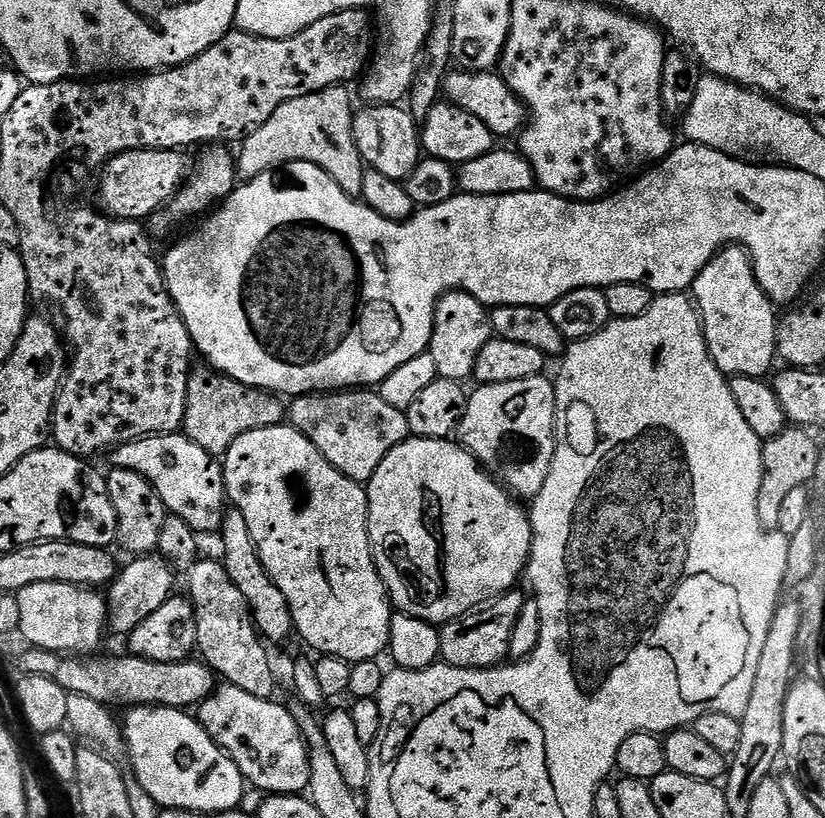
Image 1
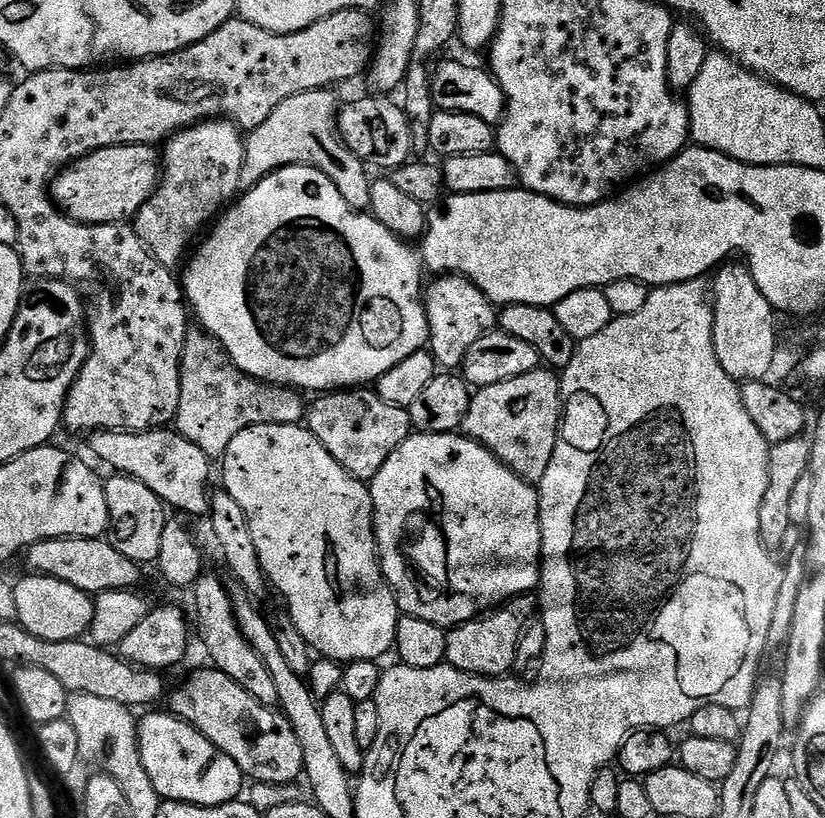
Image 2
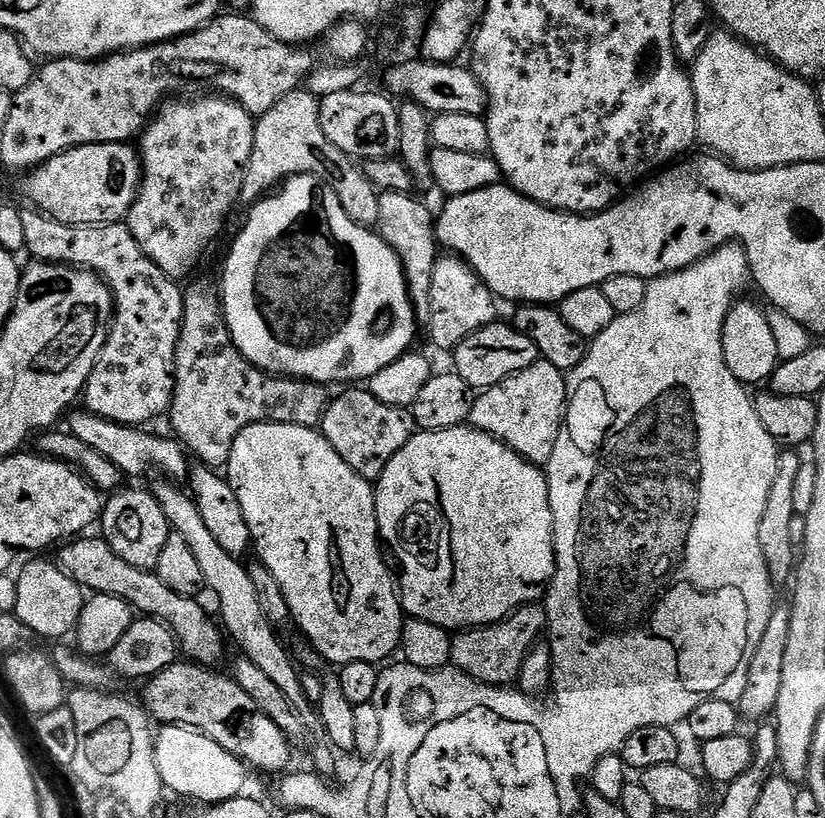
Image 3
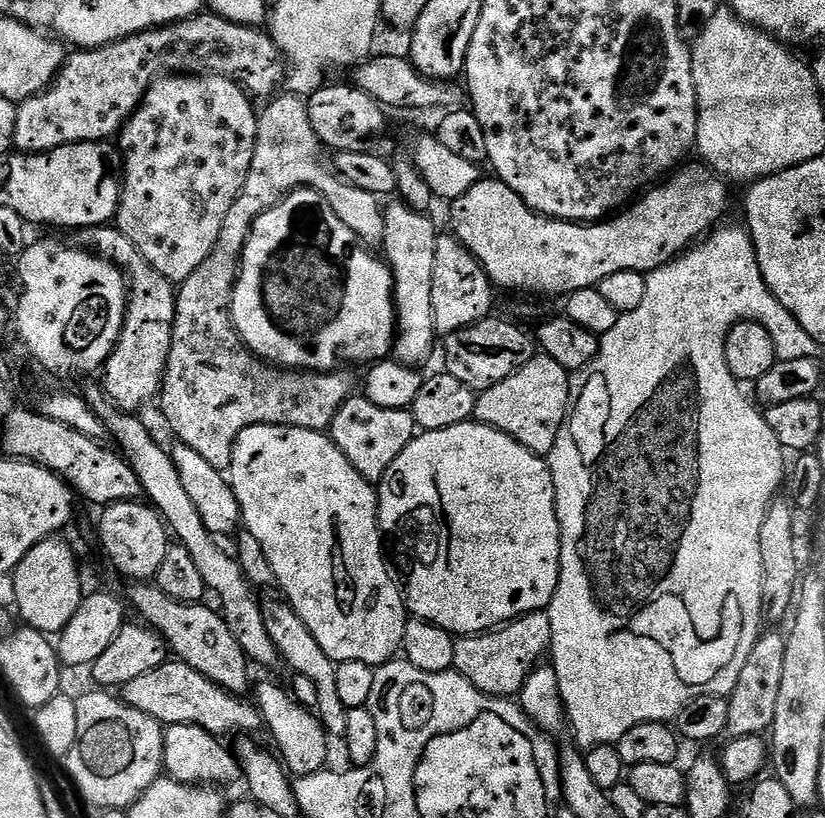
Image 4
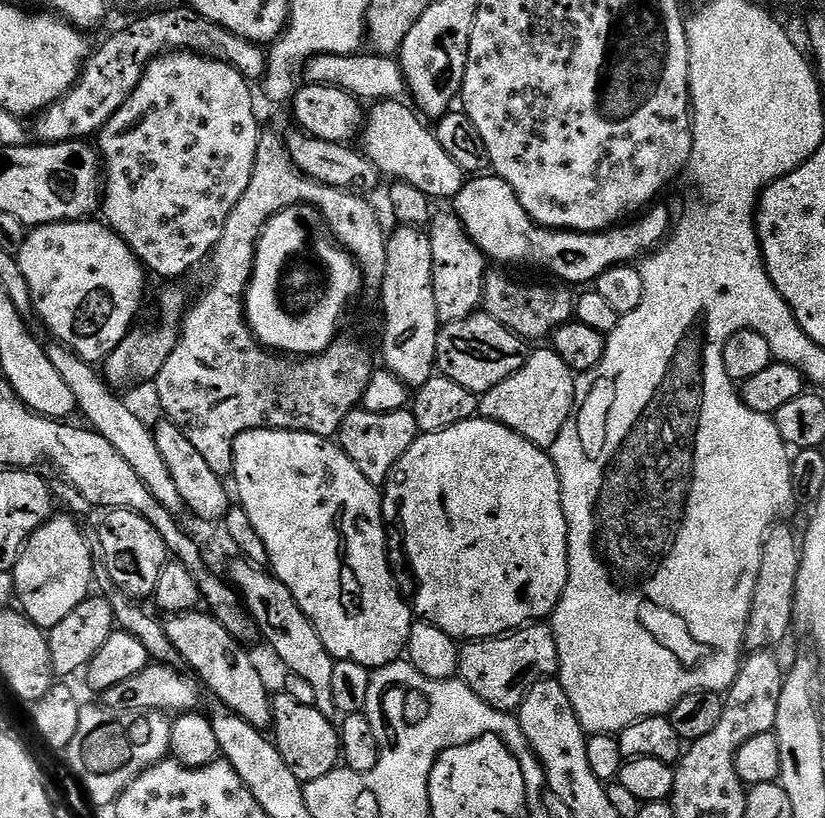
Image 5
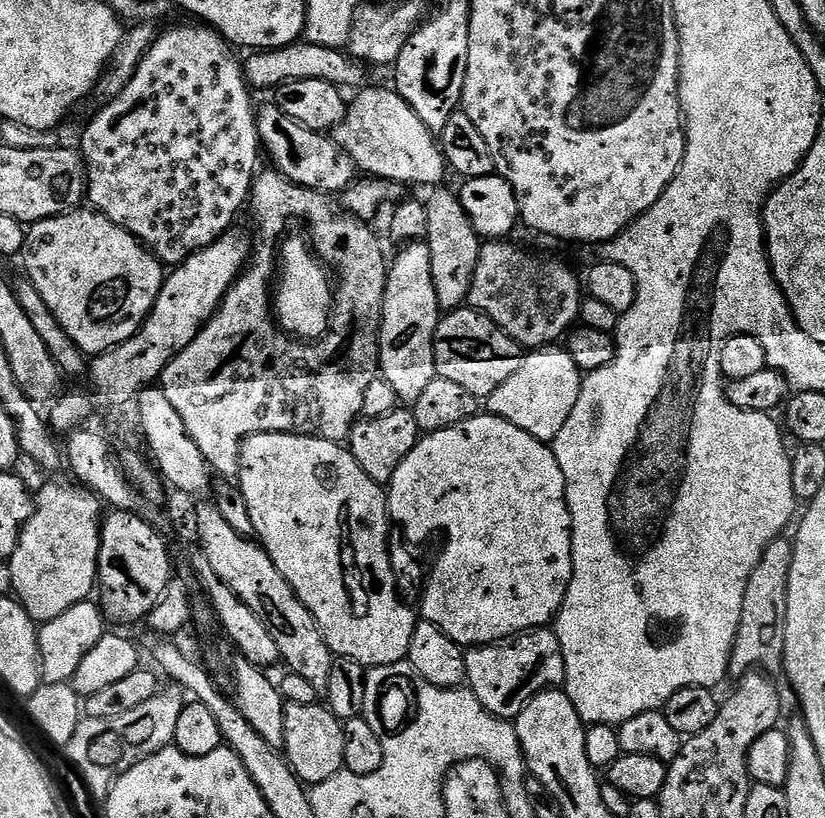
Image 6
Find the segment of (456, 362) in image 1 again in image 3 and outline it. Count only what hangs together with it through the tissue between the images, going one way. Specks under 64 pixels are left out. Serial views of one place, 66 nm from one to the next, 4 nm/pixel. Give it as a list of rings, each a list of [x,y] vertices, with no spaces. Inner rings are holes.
[[[455,254],[437,255],[434,262],[434,275],[430,277],[430,322],[426,332],[432,335],[432,344],[436,348],[454,350],[470,334],[482,330],[497,319],[497,297],[482,282],[480,275],[469,266],[462,257]]]

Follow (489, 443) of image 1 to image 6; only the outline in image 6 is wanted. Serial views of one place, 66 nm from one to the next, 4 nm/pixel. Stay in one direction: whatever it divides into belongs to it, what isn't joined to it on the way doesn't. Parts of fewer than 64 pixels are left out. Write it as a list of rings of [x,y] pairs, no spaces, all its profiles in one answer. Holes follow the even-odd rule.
[[[549,346],[529,351],[522,367],[516,371],[494,394],[486,397],[486,408],[491,415],[502,418],[534,438],[551,442],[558,438],[558,430],[566,426],[566,418],[578,403],[582,373],[570,354],[560,346]]]

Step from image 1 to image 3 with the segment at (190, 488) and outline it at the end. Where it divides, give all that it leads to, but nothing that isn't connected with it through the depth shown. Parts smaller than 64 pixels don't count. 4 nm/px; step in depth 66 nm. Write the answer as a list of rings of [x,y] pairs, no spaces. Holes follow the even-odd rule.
[[[87,410],[79,411],[73,411],[67,417],[67,420],[69,419],[68,425],[66,425],[67,431],[71,435],[77,436],[82,442],[86,442],[86,446],[90,446],[90,450],[98,450],[98,454],[102,454],[102,458],[110,458],[110,462],[114,462],[114,466],[118,466],[118,470],[123,472],[125,477],[132,478],[132,476],[142,475],[143,472],[156,471],[164,475],[161,477],[172,482],[184,482],[189,479],[190,463],[188,464],[188,460],[190,461],[190,456],[179,440],[175,438],[163,440],[162,437],[148,432],[152,430],[115,424],[101,416],[93,416]]]

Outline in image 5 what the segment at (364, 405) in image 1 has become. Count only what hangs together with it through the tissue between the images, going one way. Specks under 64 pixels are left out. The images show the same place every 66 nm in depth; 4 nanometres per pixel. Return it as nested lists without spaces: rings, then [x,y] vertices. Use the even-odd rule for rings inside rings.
[[[363,406],[355,408],[350,414],[346,414],[346,422],[342,422],[338,433],[340,449],[362,470],[362,475],[371,484],[383,486],[387,484],[394,466],[414,446],[417,436],[421,435],[418,422],[414,414],[408,409],[394,410],[394,414],[374,414]]]

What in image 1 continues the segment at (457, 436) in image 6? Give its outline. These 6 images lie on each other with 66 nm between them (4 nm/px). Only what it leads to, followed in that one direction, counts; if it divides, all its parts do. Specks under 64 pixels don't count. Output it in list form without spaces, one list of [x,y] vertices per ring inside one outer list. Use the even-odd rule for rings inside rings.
[[[455,439],[402,441],[386,454],[366,491],[372,557],[393,605],[403,615],[443,626],[505,596],[525,575],[532,558],[529,509]]]

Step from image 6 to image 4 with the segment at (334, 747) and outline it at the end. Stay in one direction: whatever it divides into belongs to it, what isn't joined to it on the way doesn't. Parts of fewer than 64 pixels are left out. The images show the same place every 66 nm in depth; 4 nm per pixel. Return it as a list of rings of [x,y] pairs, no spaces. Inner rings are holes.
[[[260,684],[254,697],[256,709],[260,711],[263,727],[268,728],[272,740],[276,743],[278,753],[285,769],[293,777],[309,776],[315,772],[325,771],[328,760],[328,743],[330,737],[322,726],[319,715],[311,708],[303,708],[290,695],[287,687],[279,688],[276,684]]]

